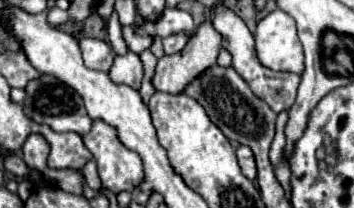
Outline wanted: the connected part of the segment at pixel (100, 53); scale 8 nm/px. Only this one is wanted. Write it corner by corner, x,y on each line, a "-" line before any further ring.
82,38
78,44
82,50
82,60
88,68
102,70
102,72
106,72
110,68
110,64
114,60
110,44
106,44
104,40
96,40
96,38

